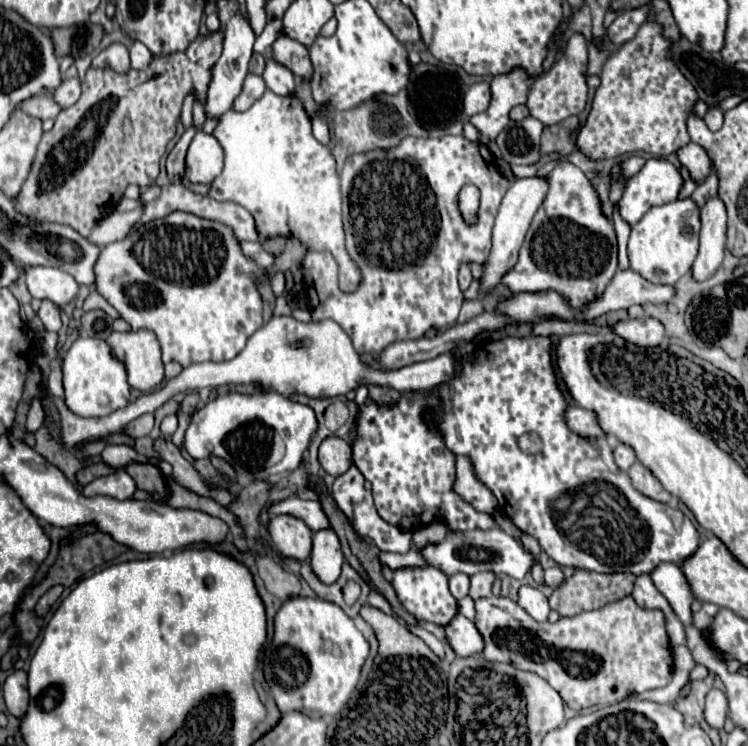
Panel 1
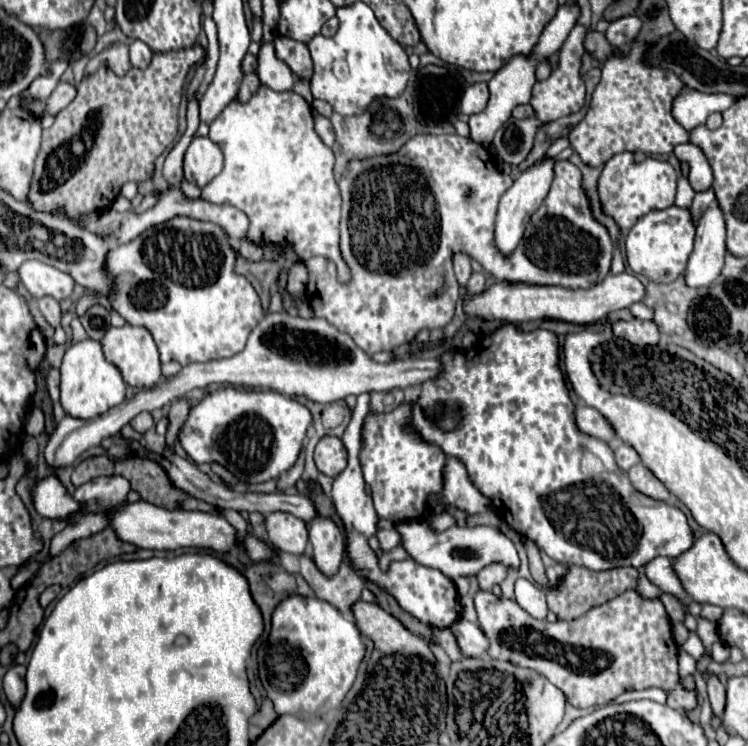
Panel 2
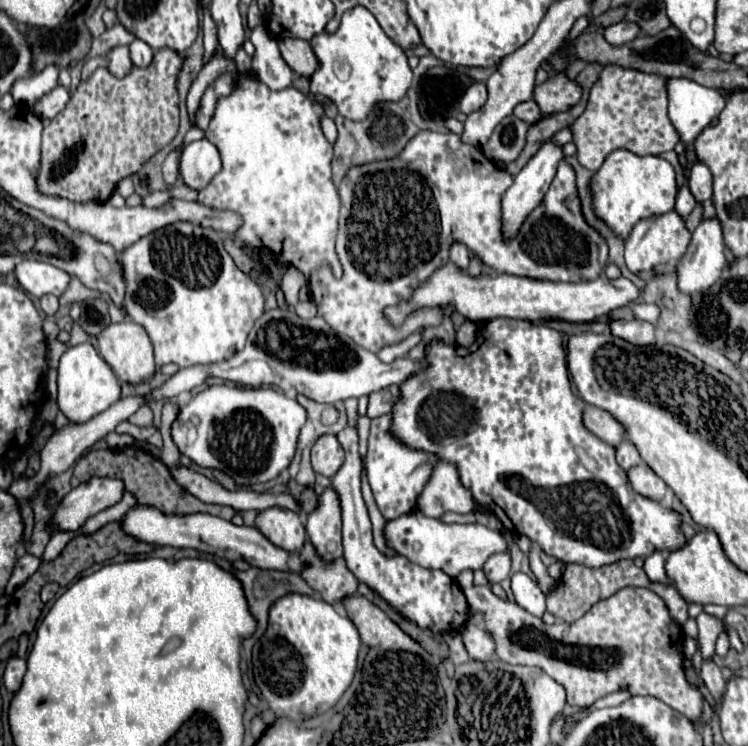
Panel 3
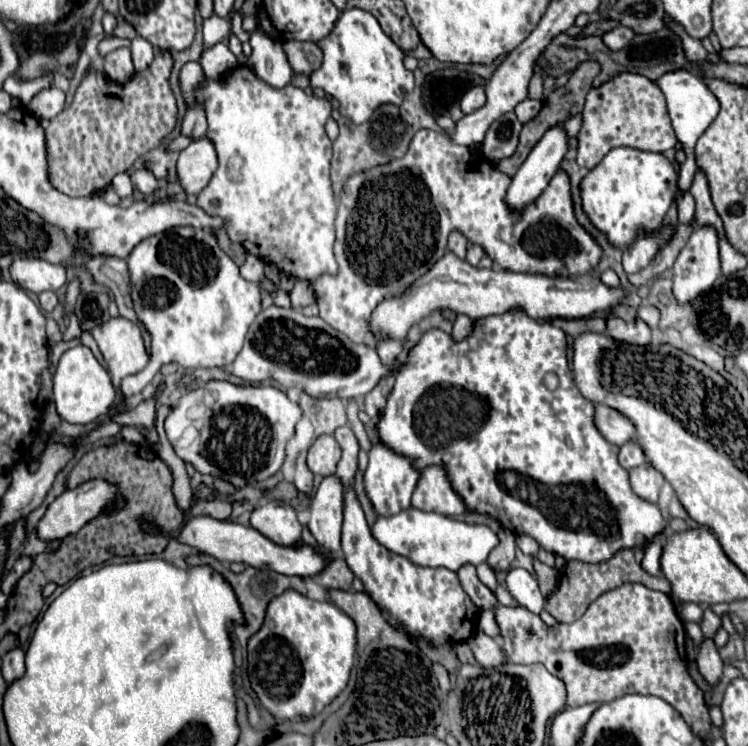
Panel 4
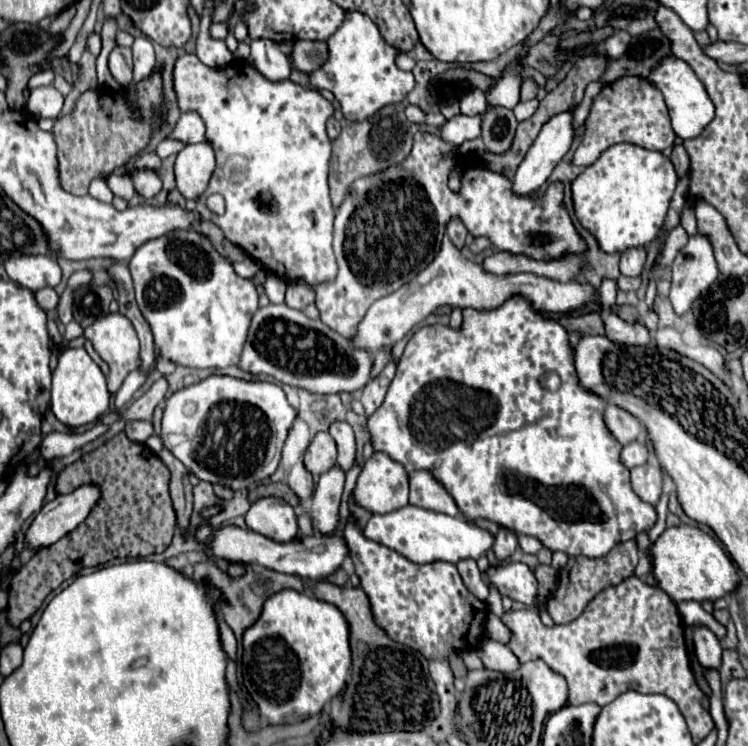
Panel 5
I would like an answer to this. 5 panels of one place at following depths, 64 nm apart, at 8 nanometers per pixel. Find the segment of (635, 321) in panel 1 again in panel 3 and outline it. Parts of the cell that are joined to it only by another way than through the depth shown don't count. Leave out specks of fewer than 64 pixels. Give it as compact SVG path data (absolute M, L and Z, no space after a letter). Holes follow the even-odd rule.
M614 320L610 322L610 328L612 328L612 334L622 338L622 340L628 340L630 344L636 344L636 346L650 346L654 344L654 324L650 322L644 322L644 320Z

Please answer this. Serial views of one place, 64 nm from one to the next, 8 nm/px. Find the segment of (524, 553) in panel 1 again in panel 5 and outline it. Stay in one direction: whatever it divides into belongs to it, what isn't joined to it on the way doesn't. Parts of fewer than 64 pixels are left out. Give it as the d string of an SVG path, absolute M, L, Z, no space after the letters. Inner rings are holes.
M404 506L390 514L374 514L370 522L364 526L364 536L392 548L394 552L406 556L416 564L432 564L432 562L458 564L460 560L468 558L478 560L486 556L488 550L494 546L494 536L488 530L468 524L464 518L446 516L416 506Z

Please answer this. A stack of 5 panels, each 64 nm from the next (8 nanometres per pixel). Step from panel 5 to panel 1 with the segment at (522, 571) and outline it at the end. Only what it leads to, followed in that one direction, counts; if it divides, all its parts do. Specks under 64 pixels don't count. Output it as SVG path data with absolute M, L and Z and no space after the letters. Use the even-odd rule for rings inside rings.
M522 586L520 588L520 598L518 598L518 604L538 622L546 622L548 620L548 614L550 614L550 606L548 606L548 598L536 590L536 588L530 588L530 586Z

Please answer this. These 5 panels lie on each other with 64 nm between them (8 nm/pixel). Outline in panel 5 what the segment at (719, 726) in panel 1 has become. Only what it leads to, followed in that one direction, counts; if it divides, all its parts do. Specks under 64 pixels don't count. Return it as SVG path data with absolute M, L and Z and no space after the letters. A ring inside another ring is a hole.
M694 626L694 648L696 658L704 670L720 670L722 648L718 638L708 628Z

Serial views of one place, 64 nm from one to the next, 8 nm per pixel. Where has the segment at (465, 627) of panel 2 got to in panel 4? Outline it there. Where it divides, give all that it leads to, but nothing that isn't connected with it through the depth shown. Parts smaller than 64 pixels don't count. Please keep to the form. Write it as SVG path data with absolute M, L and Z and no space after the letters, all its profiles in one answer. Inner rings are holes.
M476 630L466 642L468 642L468 646L470 646L470 650L472 650L472 654L474 654L478 664L490 668L490 666L506 662L504 654L500 652L498 642L494 638L486 636L482 630Z

